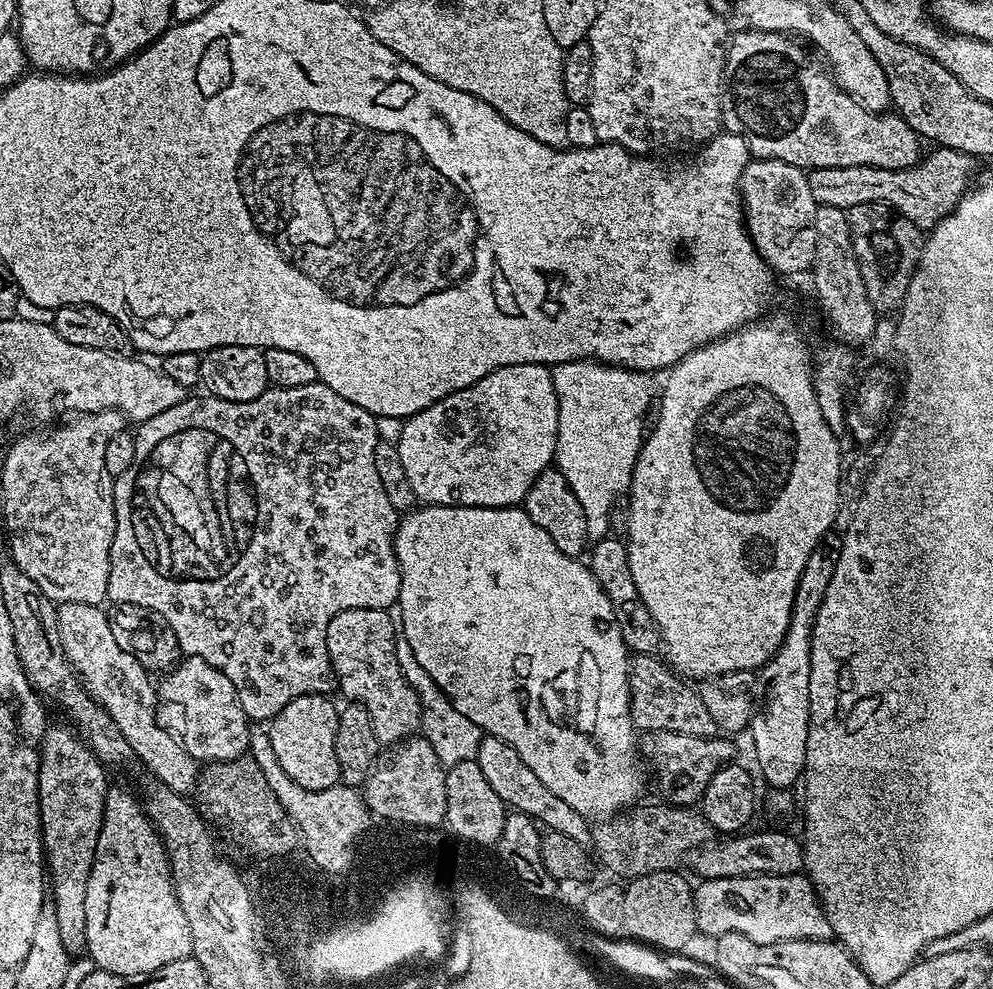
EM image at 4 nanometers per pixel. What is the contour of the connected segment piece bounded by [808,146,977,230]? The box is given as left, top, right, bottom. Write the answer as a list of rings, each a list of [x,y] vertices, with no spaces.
[[[935,147],[915,164],[902,170],[882,170],[878,166],[846,166],[814,168],[808,172],[810,194],[818,206],[838,207],[845,210],[854,206],[867,204],[885,204],[900,216],[906,217],[914,226],[921,230],[931,230],[938,222],[942,222],[958,206],[958,202],[970,191],[973,183],[972,171],[975,170],[977,161],[968,153],[955,149]]]

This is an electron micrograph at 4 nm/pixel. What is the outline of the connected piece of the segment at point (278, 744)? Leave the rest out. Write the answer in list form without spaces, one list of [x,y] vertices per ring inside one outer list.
[[[306,694],[294,698],[286,702],[286,706],[282,706],[282,710],[270,721],[268,728],[270,746],[274,746],[274,754],[282,770],[286,770],[286,774],[290,774],[290,778],[294,778],[298,786],[306,786],[306,790],[326,790],[341,783],[338,758],[334,754],[334,734],[338,730],[340,713],[337,705],[332,705],[328,699],[329,697],[324,694],[319,696]]]

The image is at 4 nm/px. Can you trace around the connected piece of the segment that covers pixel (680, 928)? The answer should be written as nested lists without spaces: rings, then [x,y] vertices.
[[[679,871],[655,872],[640,876],[636,880],[627,881],[622,898],[622,922],[624,932],[634,941],[642,944],[649,944],[662,952],[679,953],[687,949],[687,944],[691,942],[692,935],[697,935],[696,915],[694,914],[694,898],[692,897],[694,888],[684,876],[679,876]]]

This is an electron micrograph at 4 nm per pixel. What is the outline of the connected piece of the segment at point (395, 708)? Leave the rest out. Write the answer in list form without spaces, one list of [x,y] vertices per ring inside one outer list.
[[[383,608],[346,610],[335,616],[330,626],[326,626],[326,650],[330,654],[339,691],[344,691],[351,703],[361,704],[366,714],[370,714],[370,726],[374,726],[374,734],[381,746],[399,744],[401,740],[406,740],[420,732],[420,699],[414,686],[406,682],[402,674],[402,666],[398,666],[397,635],[398,624],[393,613]]]

